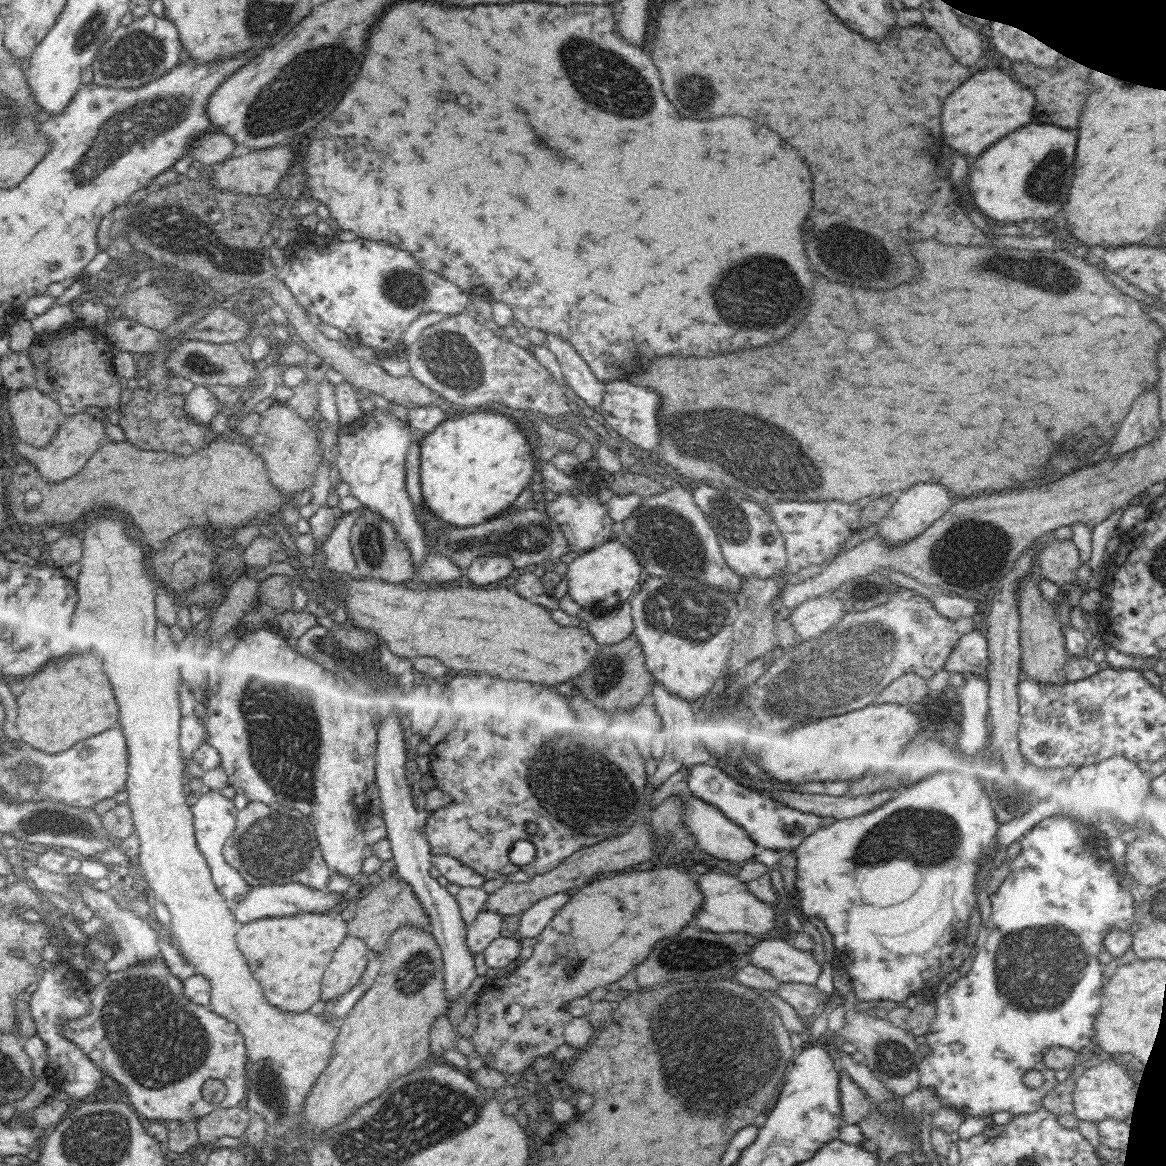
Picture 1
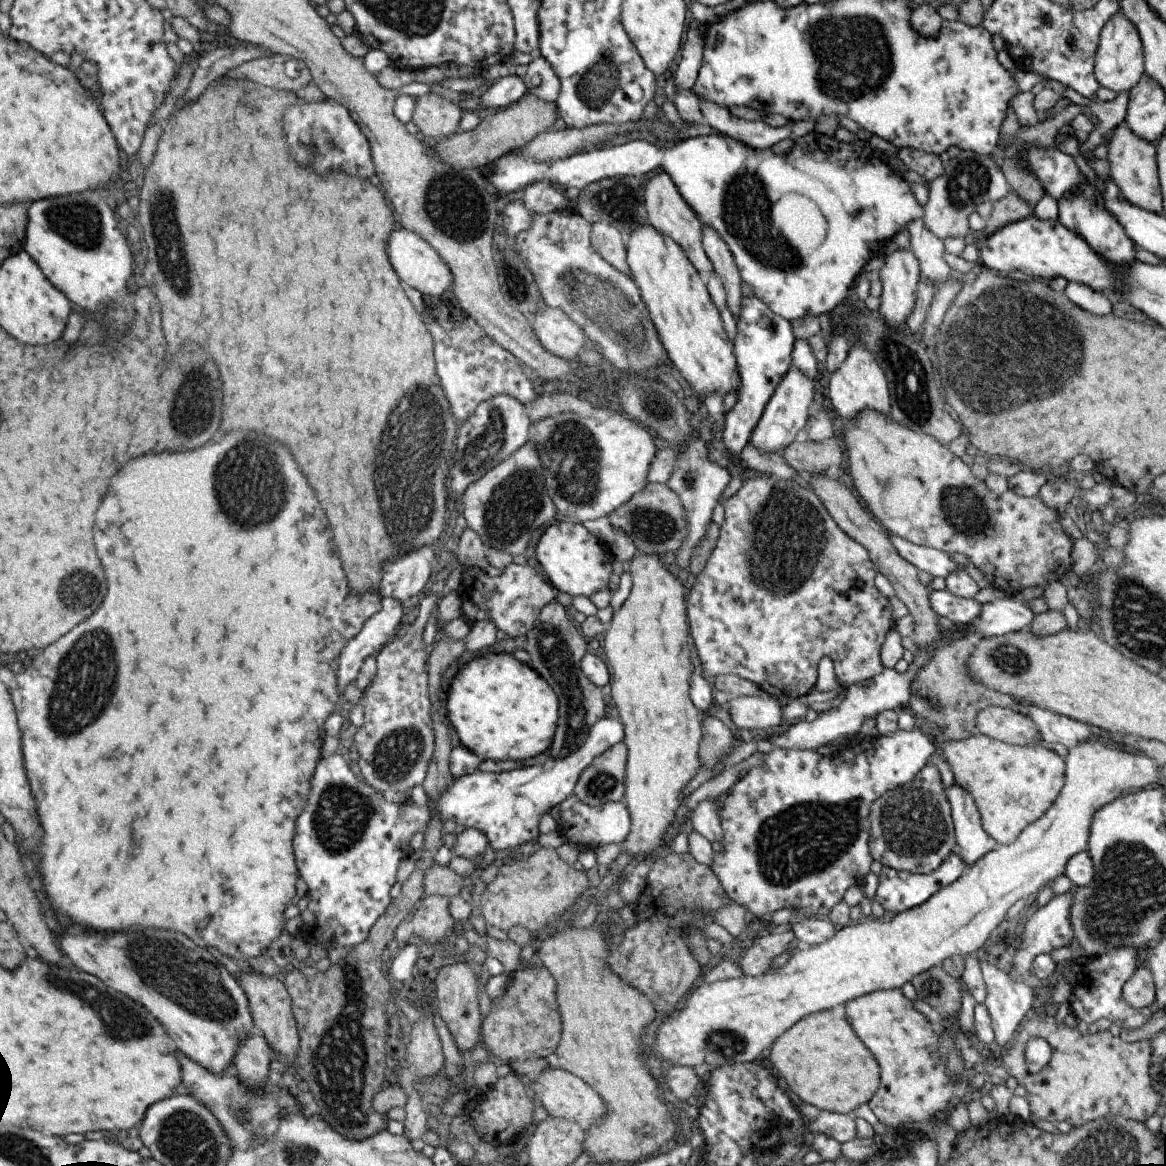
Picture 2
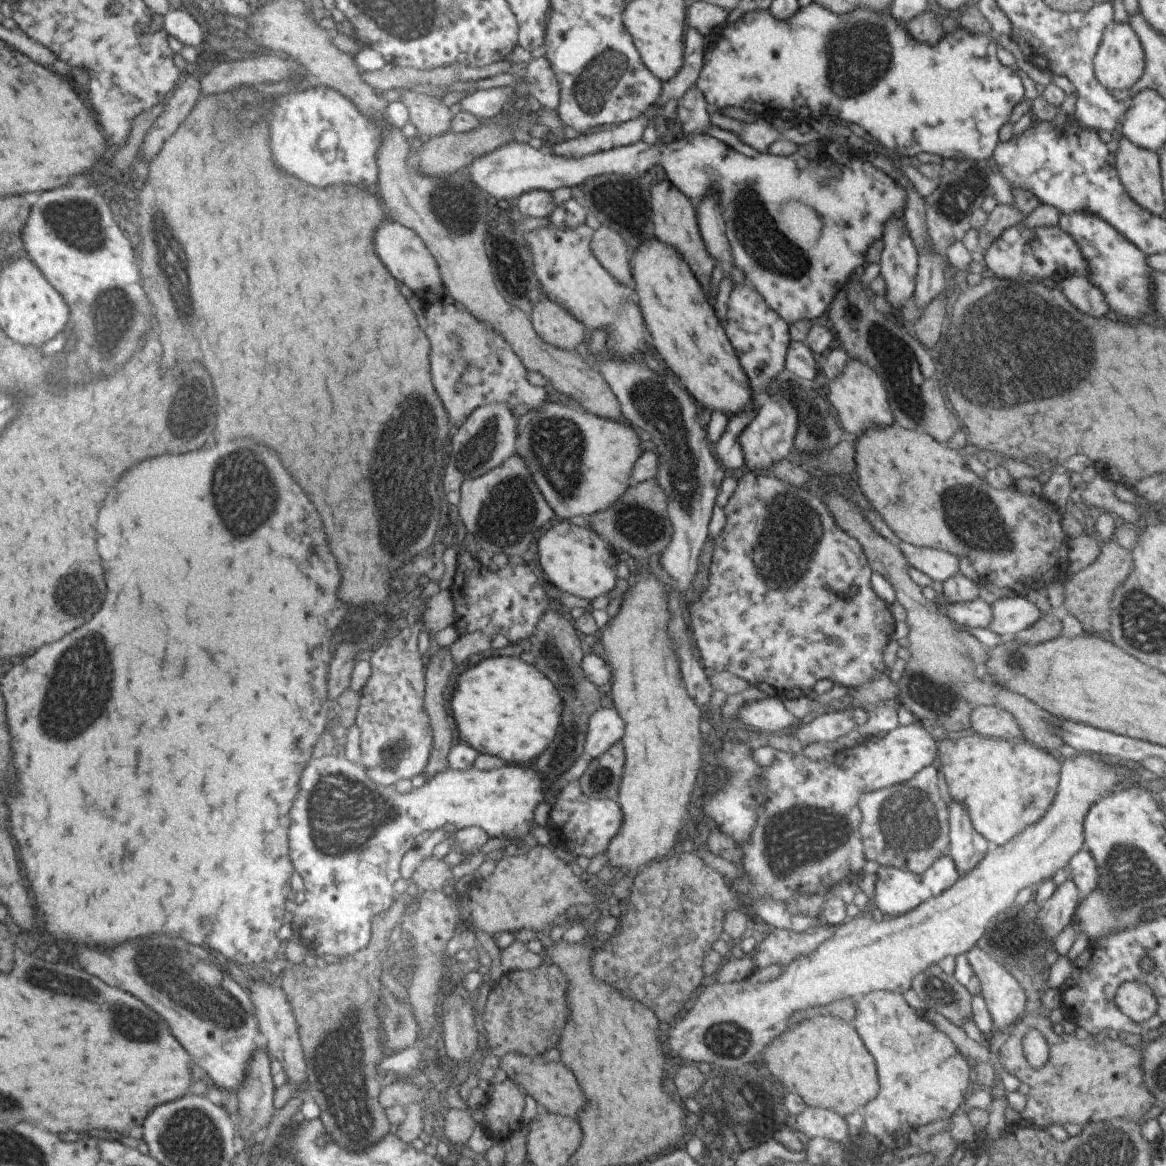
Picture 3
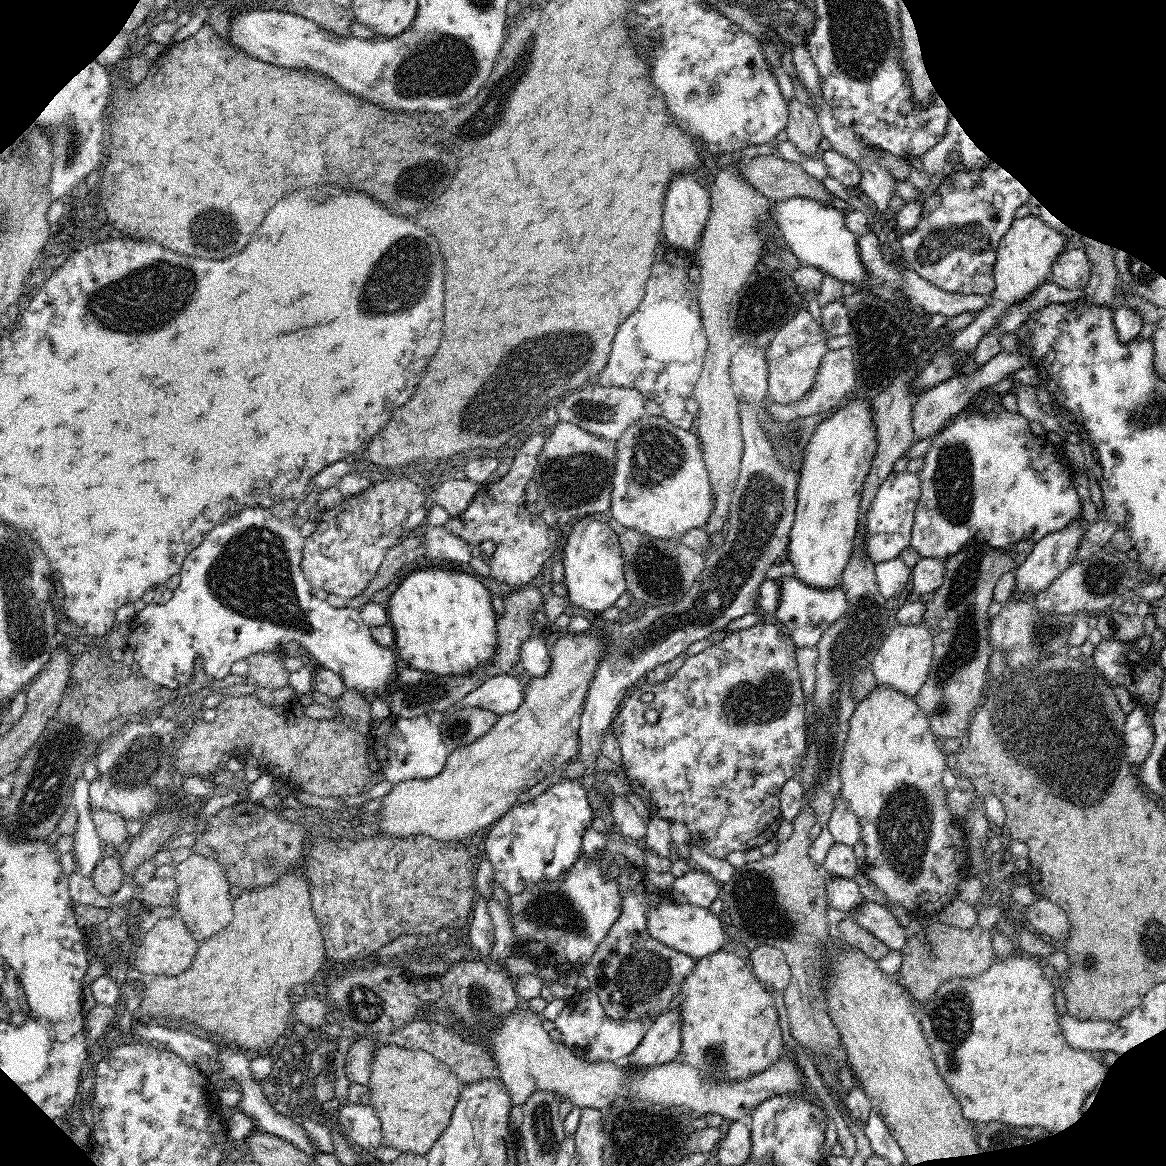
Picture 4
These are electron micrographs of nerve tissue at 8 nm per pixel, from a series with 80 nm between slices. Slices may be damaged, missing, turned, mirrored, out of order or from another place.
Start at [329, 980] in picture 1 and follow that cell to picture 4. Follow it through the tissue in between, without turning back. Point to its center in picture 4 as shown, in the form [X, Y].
[769, 968]

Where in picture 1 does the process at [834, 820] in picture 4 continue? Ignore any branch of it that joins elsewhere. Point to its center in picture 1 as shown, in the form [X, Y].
[531, 922]

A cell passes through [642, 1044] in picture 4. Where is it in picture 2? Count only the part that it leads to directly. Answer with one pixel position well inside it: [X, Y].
[971, 843]

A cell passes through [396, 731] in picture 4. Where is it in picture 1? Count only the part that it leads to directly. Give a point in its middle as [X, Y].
[337, 549]

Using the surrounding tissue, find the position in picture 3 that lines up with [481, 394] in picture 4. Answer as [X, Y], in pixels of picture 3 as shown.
[377, 522]

